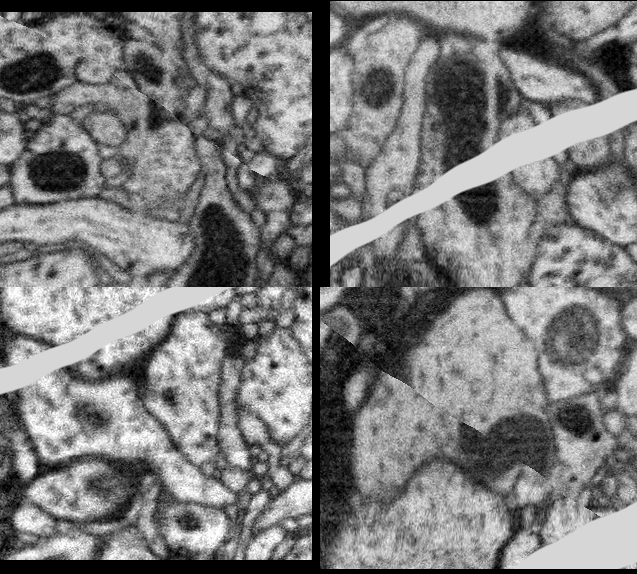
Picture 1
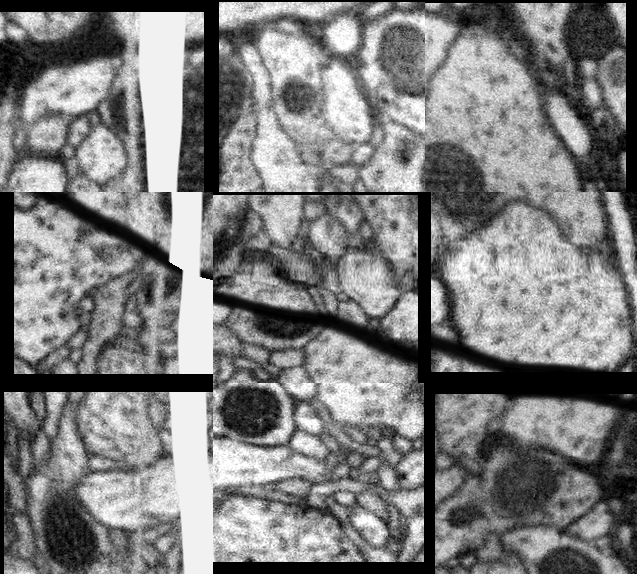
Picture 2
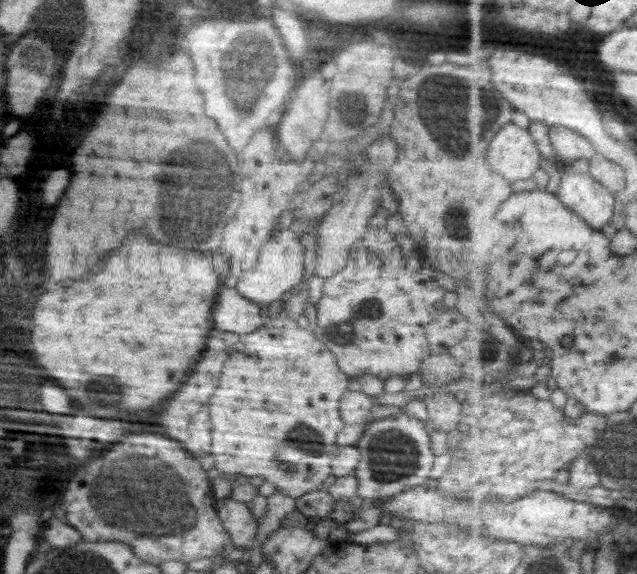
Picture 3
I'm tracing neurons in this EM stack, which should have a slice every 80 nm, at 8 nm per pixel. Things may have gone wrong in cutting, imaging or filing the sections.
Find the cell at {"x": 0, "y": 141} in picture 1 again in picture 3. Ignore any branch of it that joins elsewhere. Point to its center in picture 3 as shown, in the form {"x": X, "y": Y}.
{"x": 354, "y": 408}

